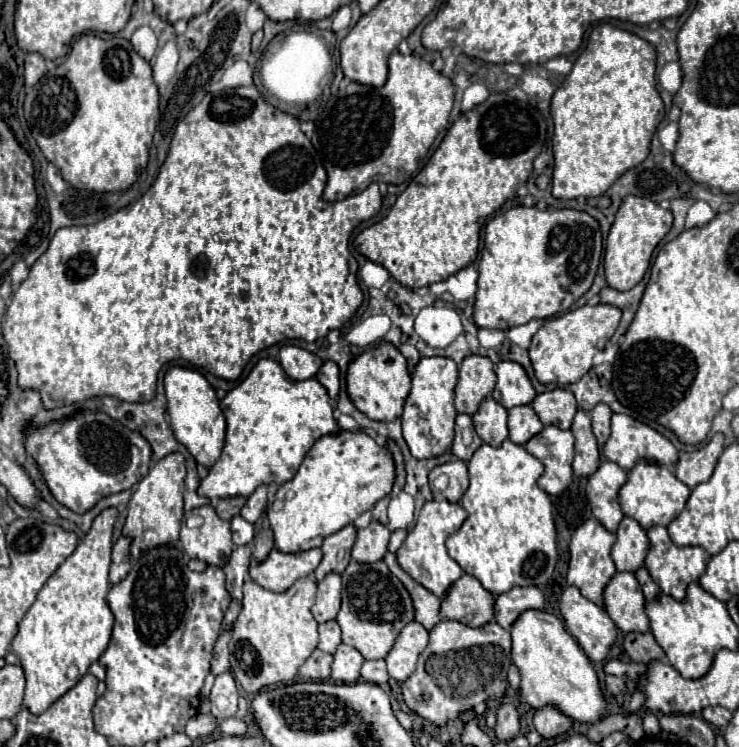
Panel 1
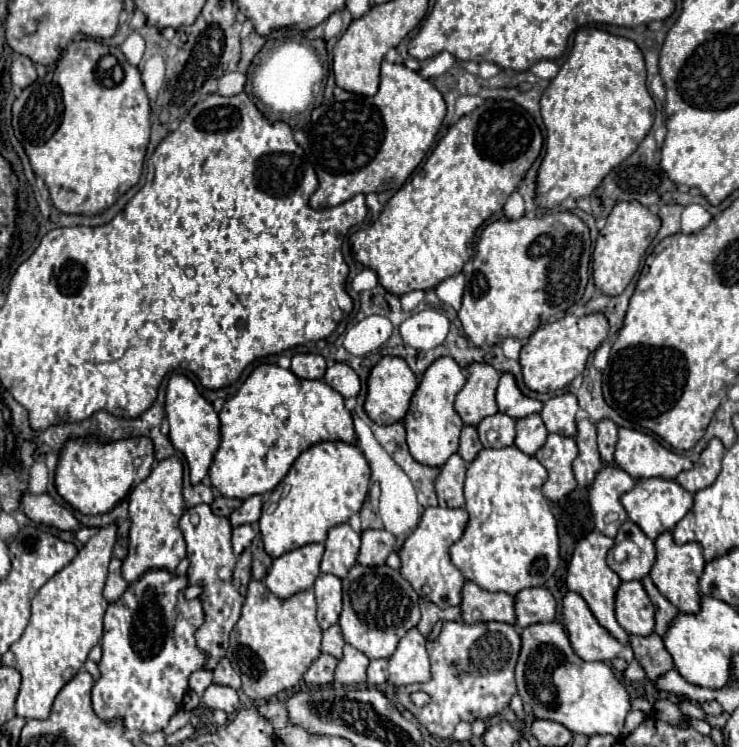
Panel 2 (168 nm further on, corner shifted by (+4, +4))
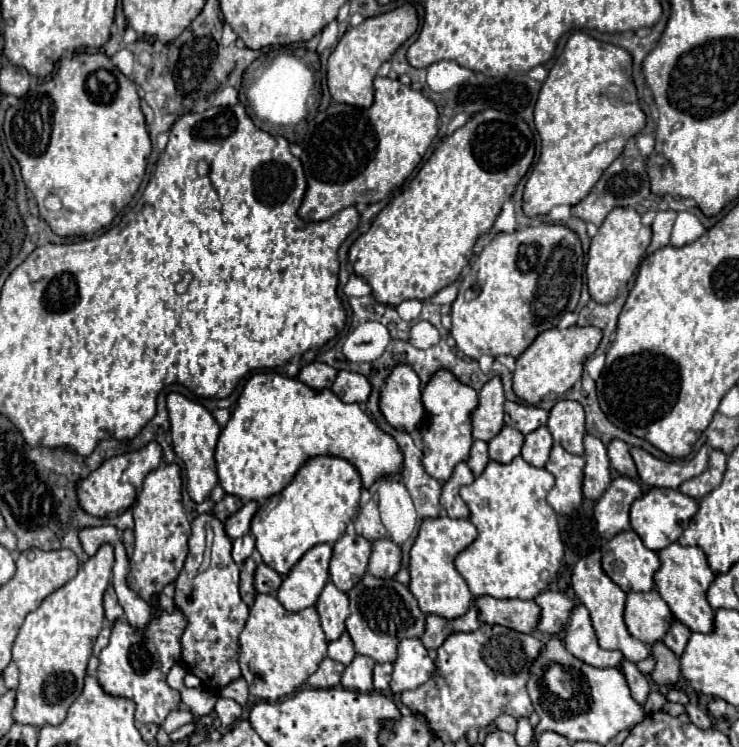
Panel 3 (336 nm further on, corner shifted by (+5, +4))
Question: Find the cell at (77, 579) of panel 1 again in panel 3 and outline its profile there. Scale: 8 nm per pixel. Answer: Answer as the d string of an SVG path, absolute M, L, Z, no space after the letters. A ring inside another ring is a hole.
M102 545L94 557L82 563L78 575L64 587L48 595L42 605L28 613L16 637L12 657L20 671L20 685L16 689L14 721L42 729L46 725L60 725L68 707L84 689L86 665L92 655L94 641L104 625L102 597L112 581L114 549Z

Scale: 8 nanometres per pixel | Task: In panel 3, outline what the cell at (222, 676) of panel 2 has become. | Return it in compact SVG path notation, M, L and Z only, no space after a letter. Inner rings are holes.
M236 679L232 681L230 685L226 685L222 691L220 691L222 697L230 697L234 701L238 701L240 705L246 705L248 699L250 699L250 693L248 693L248 685L244 679Z

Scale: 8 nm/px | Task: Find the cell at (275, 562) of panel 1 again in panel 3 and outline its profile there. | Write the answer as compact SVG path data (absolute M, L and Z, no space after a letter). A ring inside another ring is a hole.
M316 545L312 547L284 577L278 599L290 613L298 613L306 607L314 607L318 595L322 593L324 585L330 579L330 565L332 559L332 545Z

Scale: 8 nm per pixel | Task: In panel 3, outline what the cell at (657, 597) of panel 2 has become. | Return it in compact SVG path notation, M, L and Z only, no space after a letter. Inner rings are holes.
M674 621L672 627L670 627L670 631L664 637L664 645L668 649L672 649L680 657L684 653L684 647L686 647L688 639L690 639L690 629L684 627L680 621Z

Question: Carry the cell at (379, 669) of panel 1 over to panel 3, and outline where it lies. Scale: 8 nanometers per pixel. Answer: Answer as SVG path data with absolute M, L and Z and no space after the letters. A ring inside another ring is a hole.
M382 663L374 667L374 689L376 691L386 691L388 683L392 677L392 663Z

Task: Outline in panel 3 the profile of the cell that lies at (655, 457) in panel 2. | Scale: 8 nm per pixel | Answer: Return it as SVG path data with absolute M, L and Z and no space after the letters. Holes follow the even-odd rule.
M702 445L696 457L678 463L666 463L662 459L652 457L650 453L644 453L642 449L630 449L630 453L636 461L640 479L650 487L678 489L684 481L698 477L708 467L708 445Z

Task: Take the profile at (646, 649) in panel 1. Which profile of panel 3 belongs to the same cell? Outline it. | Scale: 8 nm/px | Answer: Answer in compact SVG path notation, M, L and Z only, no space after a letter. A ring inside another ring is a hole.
M664 643L652 645L652 657L656 657L652 681L656 685L676 685L680 679L680 659Z

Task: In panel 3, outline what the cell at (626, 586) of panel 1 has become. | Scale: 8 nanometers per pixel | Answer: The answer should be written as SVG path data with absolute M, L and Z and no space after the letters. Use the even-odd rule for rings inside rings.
M652 589L648 593L628 593L624 621L632 637L642 643L654 645L662 641L662 637L670 629L674 615L660 593Z

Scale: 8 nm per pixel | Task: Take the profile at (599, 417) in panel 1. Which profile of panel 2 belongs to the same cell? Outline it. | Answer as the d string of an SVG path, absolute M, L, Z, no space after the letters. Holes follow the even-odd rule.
M601 419L595 425L597 425L597 443L599 443L601 459L605 463L613 463L613 449L617 443L617 425L609 419Z

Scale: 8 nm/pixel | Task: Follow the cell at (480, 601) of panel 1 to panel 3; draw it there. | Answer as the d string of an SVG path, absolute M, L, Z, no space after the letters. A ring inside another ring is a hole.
M480 597L476 599L476 605L480 609L482 623L504 625L520 633L534 633L540 621L540 607L536 601Z

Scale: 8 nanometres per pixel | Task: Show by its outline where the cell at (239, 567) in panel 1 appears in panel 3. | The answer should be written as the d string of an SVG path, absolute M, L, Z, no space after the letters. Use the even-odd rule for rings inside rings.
M250 557L250 559L244 561L244 565L240 567L240 595L242 595L242 599L244 599L244 603L246 603L248 607L254 603L254 597L256 597L254 571L256 571L256 561Z

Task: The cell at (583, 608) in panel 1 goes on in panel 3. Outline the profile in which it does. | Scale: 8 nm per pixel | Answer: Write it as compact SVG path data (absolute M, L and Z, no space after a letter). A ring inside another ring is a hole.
M578 605L572 611L570 625L564 633L564 645L576 659L580 659L592 667L620 667L620 663L622 663L620 651L600 649L600 645L596 641L596 633L592 629L588 609L584 605Z

